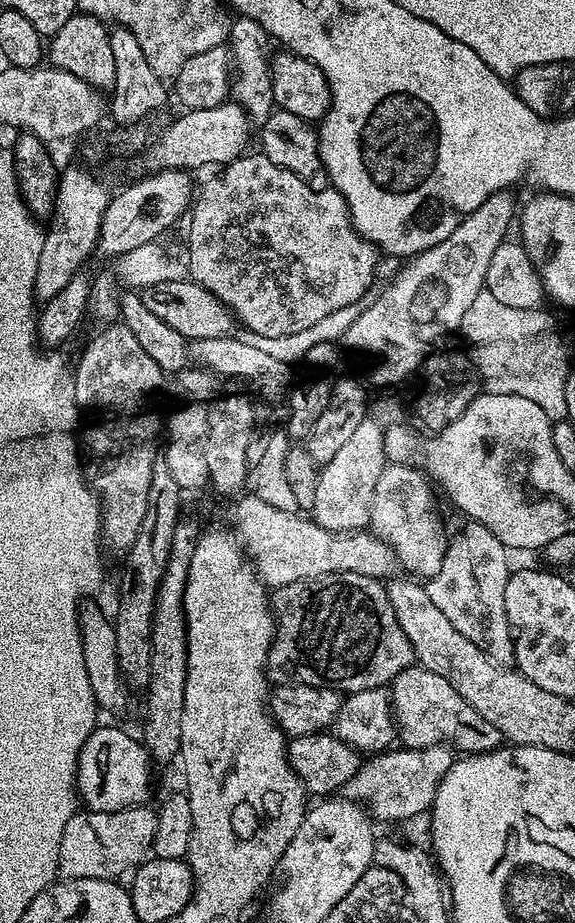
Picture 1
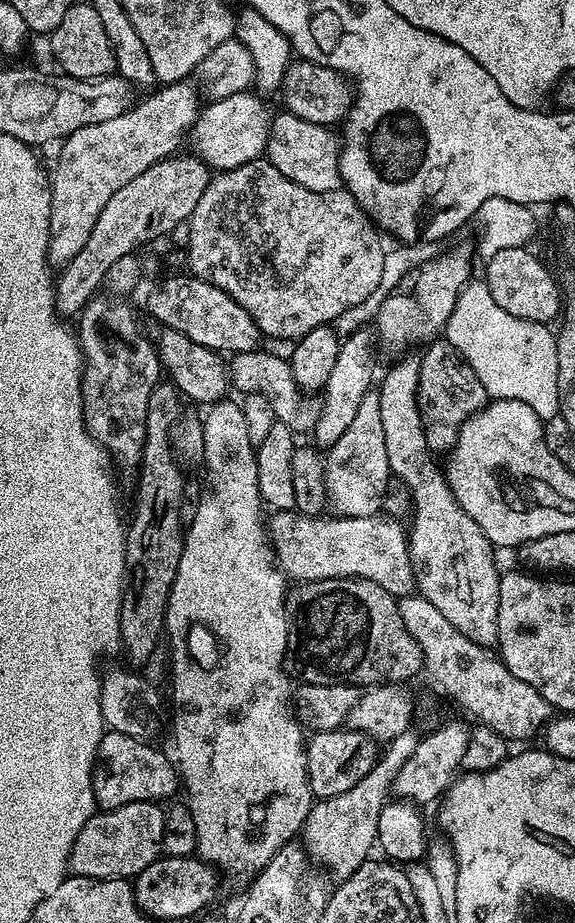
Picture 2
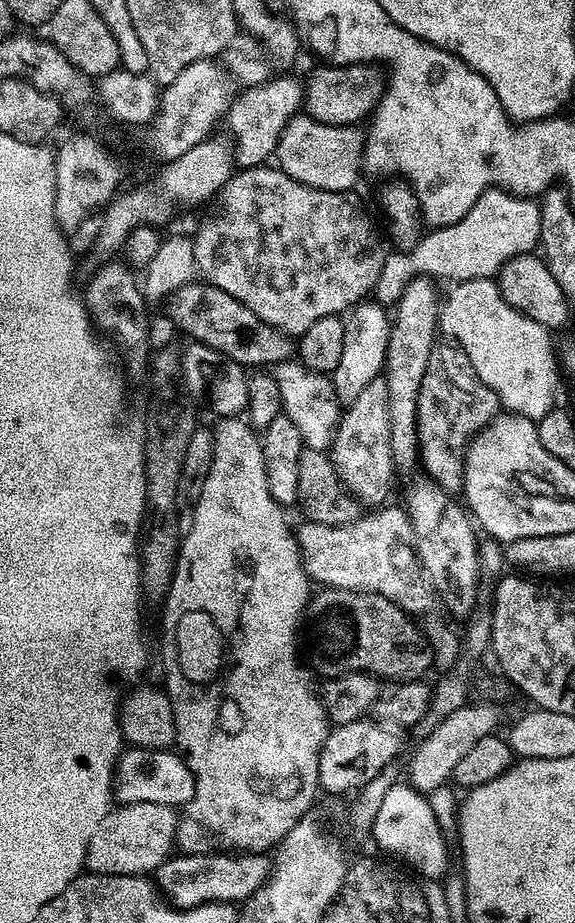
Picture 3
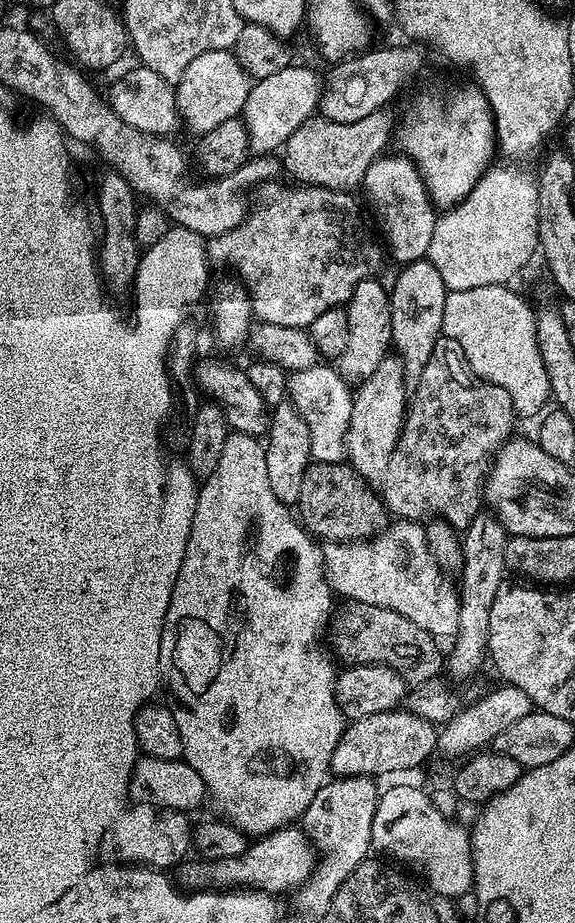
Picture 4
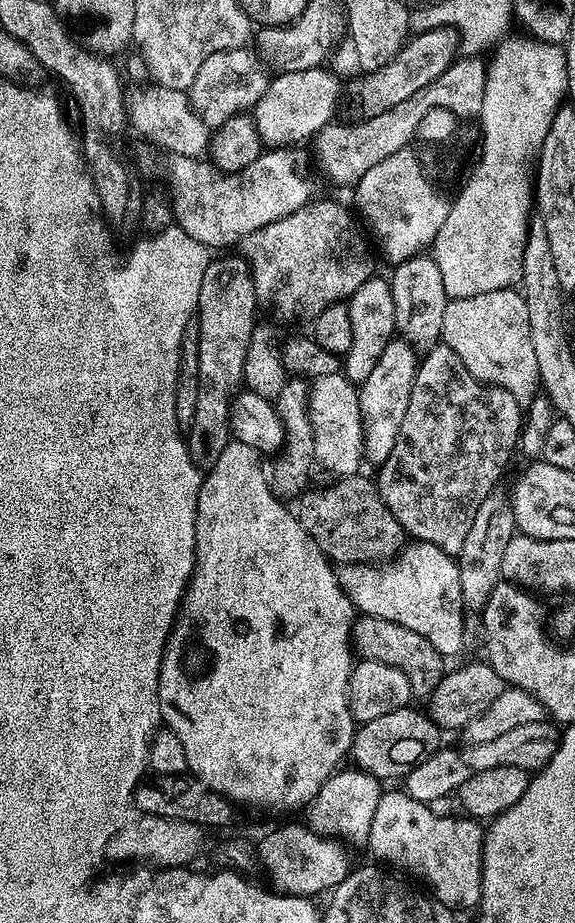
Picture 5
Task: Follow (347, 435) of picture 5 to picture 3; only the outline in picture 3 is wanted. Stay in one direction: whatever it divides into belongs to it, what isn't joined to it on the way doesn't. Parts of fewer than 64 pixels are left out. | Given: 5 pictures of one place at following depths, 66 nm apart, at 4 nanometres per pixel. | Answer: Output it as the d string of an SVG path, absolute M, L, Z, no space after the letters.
M296 358L271 365L270 375L278 382L283 415L288 416L304 435L304 447L319 452L331 449L332 439L336 436L337 428L340 427L342 415L342 405L336 396L331 379L325 373L305 368Z

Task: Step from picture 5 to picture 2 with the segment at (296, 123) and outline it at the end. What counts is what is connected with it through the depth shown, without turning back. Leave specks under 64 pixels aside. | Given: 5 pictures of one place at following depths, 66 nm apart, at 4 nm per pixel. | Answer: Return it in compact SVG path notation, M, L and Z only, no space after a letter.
M249 90L230 94L230 98L212 100L209 108L208 105L201 107L200 115L192 125L190 144L192 140L191 151L199 156L200 161L208 165L209 169L216 172L234 170L265 155L274 112L259 98L261 99L255 91Z

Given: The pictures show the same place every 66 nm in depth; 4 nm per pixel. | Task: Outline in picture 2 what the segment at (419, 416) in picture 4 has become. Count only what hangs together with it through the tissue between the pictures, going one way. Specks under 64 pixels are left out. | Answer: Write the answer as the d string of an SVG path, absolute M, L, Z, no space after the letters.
M433 339L424 350L420 356L416 395L422 414L422 426L428 449L433 454L447 453L454 446L460 427L489 403L490 397L482 382L478 382L478 374L474 374L471 366L461 358L460 352L454 345L448 343L447 339Z

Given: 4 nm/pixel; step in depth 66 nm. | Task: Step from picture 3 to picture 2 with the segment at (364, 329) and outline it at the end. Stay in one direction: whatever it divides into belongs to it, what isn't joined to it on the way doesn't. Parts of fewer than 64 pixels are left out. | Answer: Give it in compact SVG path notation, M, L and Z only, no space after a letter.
M359 330L349 336L343 337L338 358L334 361L334 370L330 378L326 378L326 386L322 393L324 405L321 403L316 417L314 429L315 447L320 450L327 450L346 434L350 427L350 421L354 419L354 413L358 411L358 405L362 398L373 387L372 384L372 344L374 348L374 336L368 330Z

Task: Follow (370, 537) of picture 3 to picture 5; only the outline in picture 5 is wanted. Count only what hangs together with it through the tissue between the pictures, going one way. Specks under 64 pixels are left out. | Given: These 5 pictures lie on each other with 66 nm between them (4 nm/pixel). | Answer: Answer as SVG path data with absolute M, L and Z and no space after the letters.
M413 539L410 543L405 543L391 562L345 563L348 565L338 572L340 584L361 613L386 618L414 630L416 634L422 634L441 656L451 658L464 648L466 609L460 565L430 542Z

